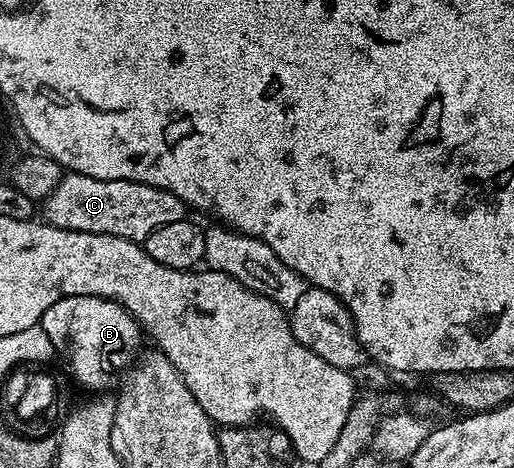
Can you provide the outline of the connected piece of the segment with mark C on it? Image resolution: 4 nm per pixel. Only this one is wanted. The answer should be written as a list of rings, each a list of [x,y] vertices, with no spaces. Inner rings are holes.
[[[63,173],[60,184],[46,199],[45,221],[56,228],[120,236],[139,244],[164,224],[176,224],[187,217],[188,207],[164,188],[128,180],[96,180],[83,174]]]

